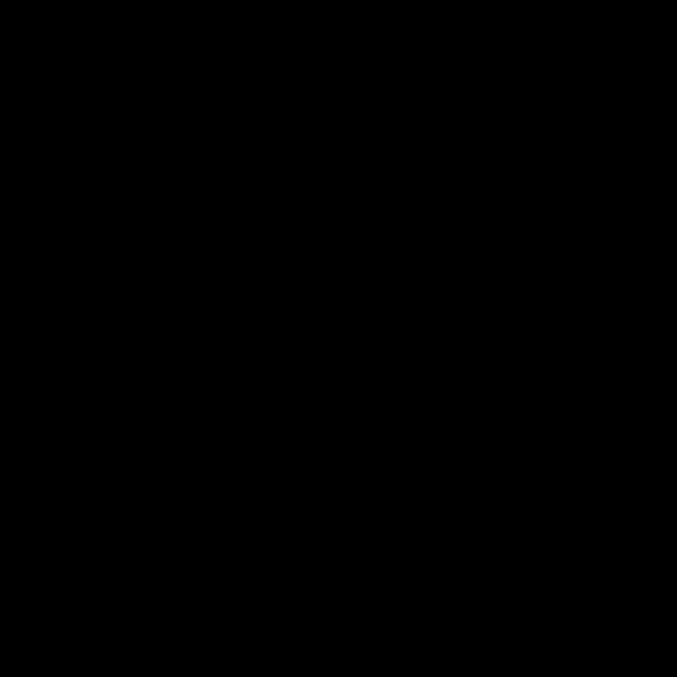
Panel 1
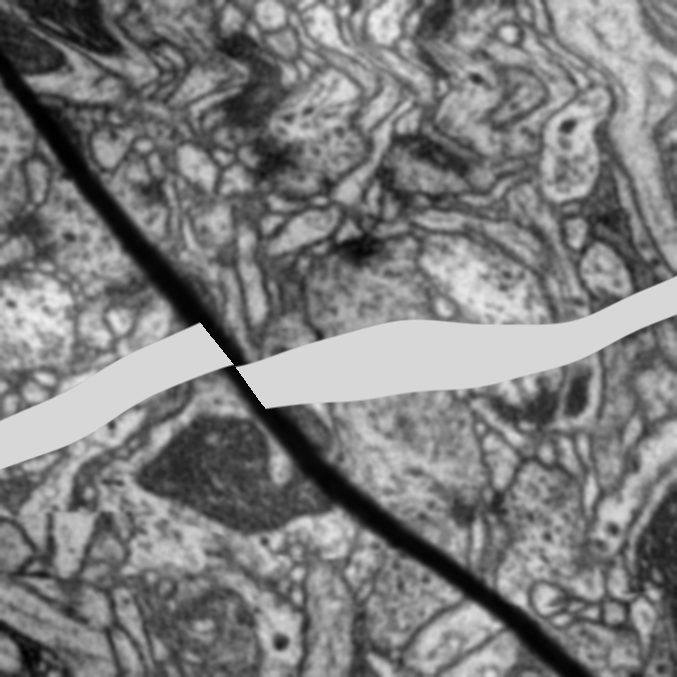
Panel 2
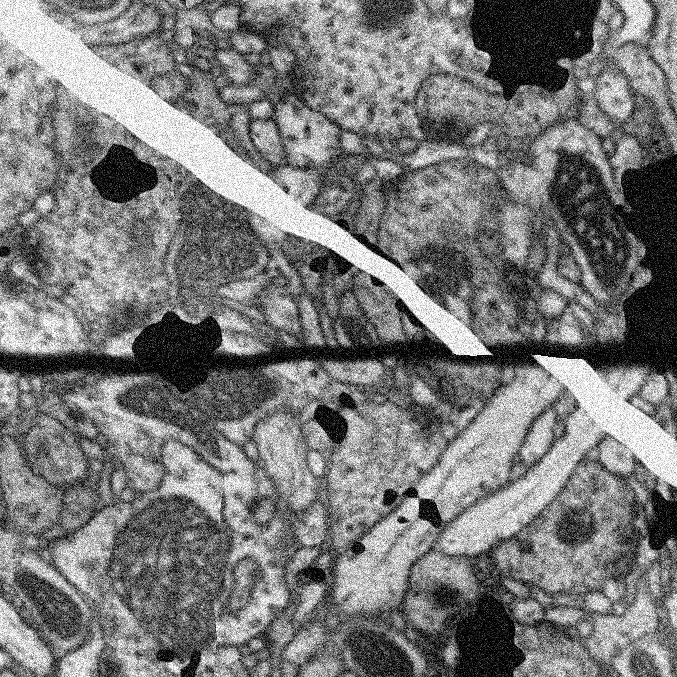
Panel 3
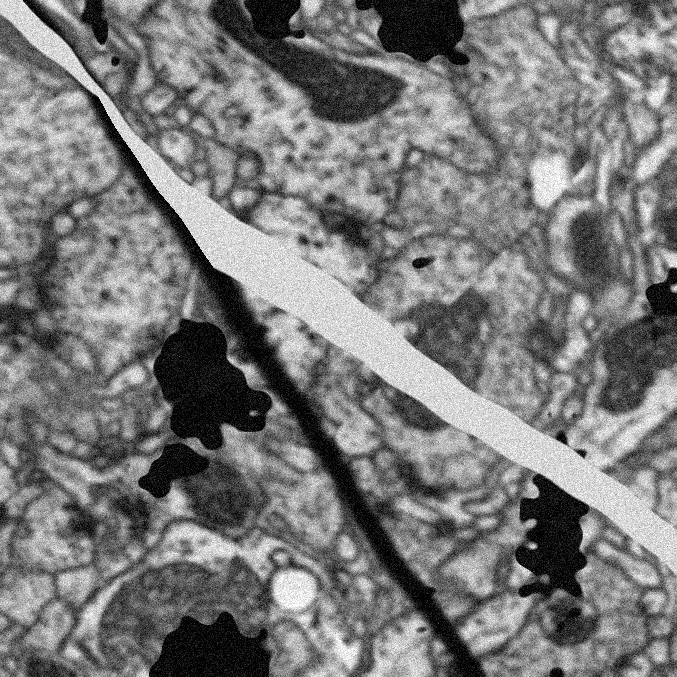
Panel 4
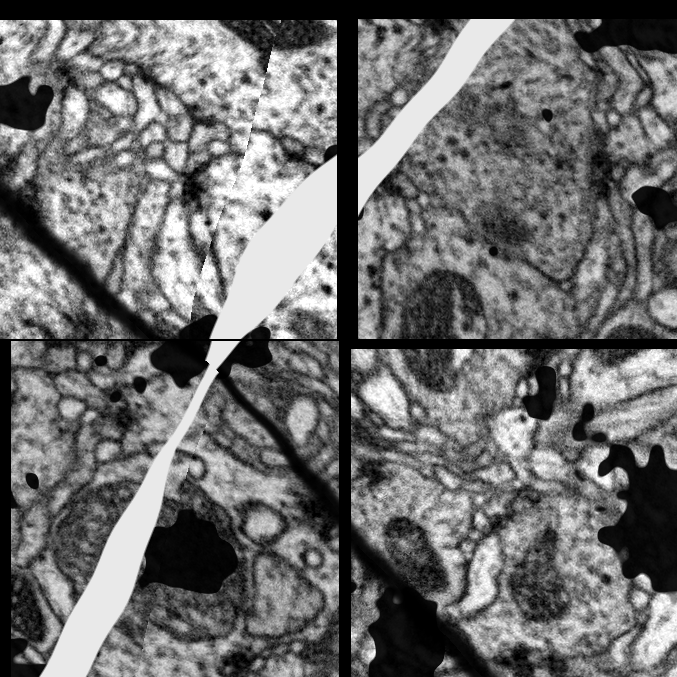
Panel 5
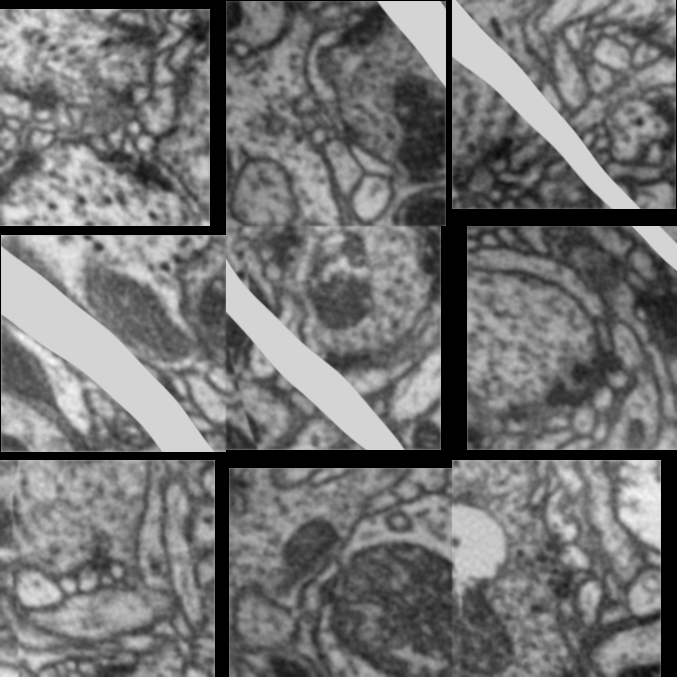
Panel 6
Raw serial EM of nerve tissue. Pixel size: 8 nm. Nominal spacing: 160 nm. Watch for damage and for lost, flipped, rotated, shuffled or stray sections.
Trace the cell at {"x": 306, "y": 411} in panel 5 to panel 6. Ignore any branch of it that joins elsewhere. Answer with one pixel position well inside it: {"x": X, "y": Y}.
{"x": 409, "y": 614}

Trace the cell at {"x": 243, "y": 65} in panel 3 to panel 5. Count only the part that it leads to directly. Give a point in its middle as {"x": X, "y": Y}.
{"x": 120, "y": 102}

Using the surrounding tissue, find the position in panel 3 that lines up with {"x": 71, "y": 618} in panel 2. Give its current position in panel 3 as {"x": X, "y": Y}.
{"x": 43, "y": 562}

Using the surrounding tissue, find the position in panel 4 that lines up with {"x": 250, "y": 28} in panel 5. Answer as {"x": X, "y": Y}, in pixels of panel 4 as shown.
{"x": 285, "y": 63}

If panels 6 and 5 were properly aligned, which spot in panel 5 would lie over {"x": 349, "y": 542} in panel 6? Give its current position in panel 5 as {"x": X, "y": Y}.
{"x": 88, "y": 480}

